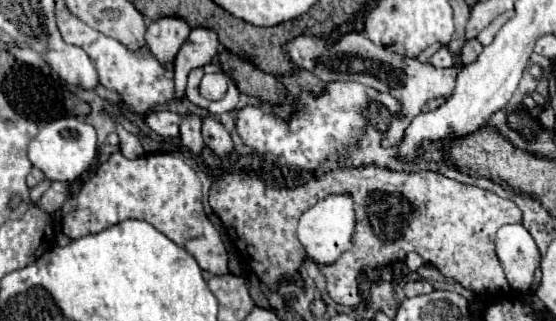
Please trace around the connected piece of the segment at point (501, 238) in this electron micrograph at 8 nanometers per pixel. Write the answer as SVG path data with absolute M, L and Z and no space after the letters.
M502 225L496 235L496 255L504 267L508 283L526 293L530 289L534 271L540 267L540 251L532 235L520 225Z

